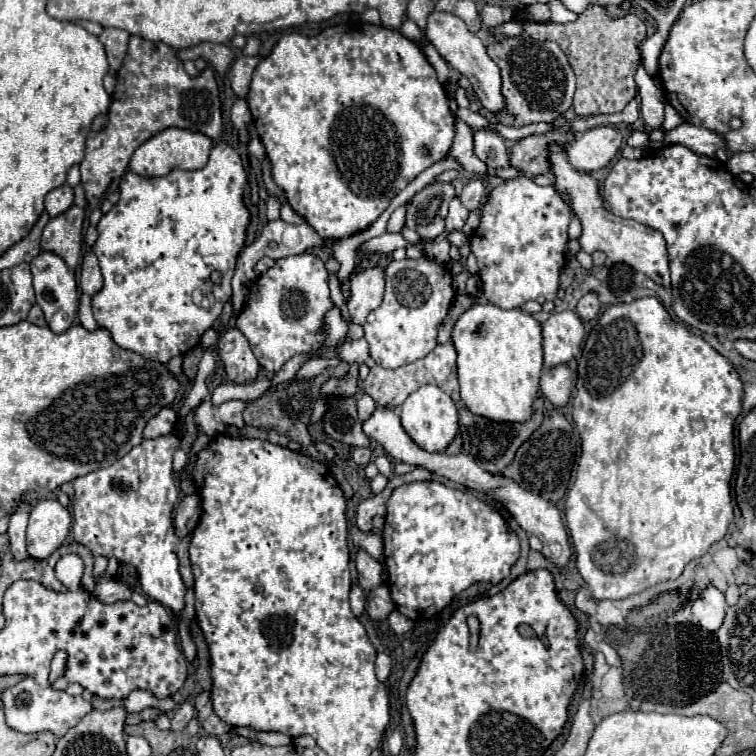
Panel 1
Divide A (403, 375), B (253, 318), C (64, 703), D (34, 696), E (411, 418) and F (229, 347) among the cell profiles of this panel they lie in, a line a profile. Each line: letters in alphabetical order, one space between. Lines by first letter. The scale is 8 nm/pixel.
A
B
C D
E
F

